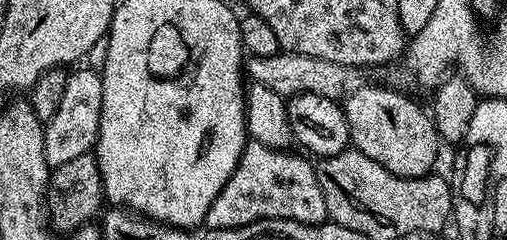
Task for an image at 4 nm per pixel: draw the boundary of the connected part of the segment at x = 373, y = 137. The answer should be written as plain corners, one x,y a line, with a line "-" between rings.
376,84
355,88
342,100
351,147
366,154
366,158
374,158
378,166
386,166
386,170
395,176
418,178
429,175
435,169
432,167
442,149
431,115
425,109
423,112
410,97
392,88
379,88

